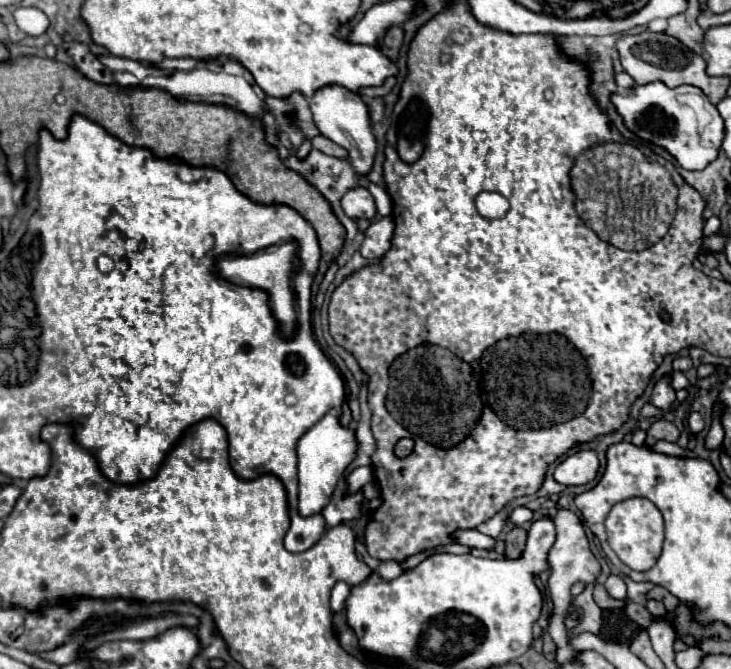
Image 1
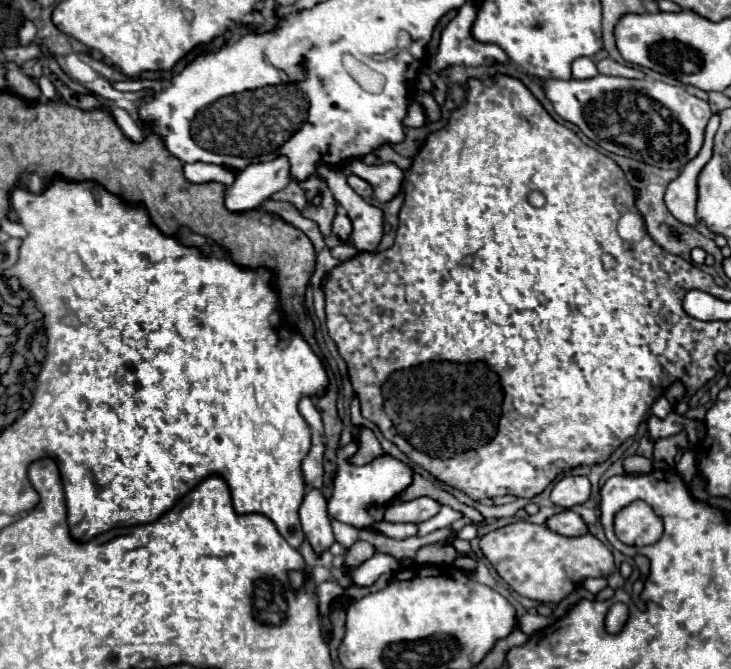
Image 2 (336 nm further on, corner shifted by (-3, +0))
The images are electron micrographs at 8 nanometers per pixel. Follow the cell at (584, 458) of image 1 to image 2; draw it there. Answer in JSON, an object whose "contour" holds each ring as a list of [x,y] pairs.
{"contour":[[[564,476],[552,488],[552,504],[560,508],[574,508],[584,504],[590,496],[590,482],[586,476]]]}

